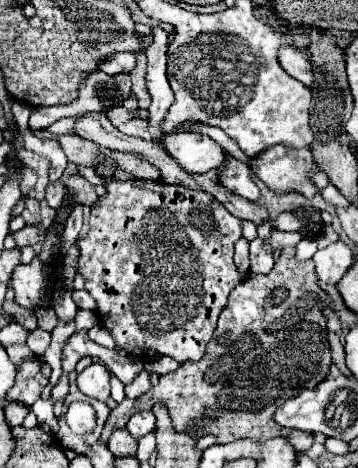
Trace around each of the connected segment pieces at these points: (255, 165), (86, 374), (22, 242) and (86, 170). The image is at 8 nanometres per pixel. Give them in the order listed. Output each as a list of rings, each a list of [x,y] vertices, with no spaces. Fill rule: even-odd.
[[[281,144],[267,148],[251,160],[253,174],[275,194],[297,192],[305,198],[313,198],[317,188],[313,188],[313,184],[309,184],[309,176],[305,176],[309,168],[317,168],[309,148],[293,150]]]
[[[93,362],[77,376],[77,386],[85,396],[105,402],[109,398],[109,388],[111,388],[109,380],[111,380],[109,370],[101,362]]]
[[[25,226],[23,230],[15,232],[13,236],[19,246],[33,246],[39,242],[39,234],[41,234],[41,230],[37,226]]]
[[[77,165],[78,173],[83,176],[92,185],[105,185],[111,182],[111,178],[103,178],[95,173],[95,170],[91,167]]]

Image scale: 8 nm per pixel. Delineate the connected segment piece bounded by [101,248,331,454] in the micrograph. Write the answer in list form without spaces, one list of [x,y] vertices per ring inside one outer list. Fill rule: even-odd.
[[[283,248],[273,270],[267,274],[247,274],[243,282],[229,294],[229,302],[219,316],[217,330],[205,356],[199,362],[183,362],[175,372],[159,376],[159,384],[141,398],[125,398],[103,428],[103,442],[113,428],[123,428],[127,420],[139,410],[151,410],[155,402],[163,402],[173,414],[173,426],[187,430],[193,424],[195,436],[213,434],[221,444],[251,438],[269,440],[283,436],[297,452],[305,452],[313,444],[307,432],[277,428],[273,412],[285,398],[297,394],[301,388],[313,388],[327,378],[331,366],[331,352],[327,342],[327,322],[321,306],[329,306],[327,294],[319,294],[313,260],[299,262],[295,248]],[[203,414],[215,414],[211,422]]]

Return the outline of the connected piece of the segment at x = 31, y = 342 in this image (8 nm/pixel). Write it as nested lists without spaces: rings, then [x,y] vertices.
[[[37,328],[31,332],[31,336],[27,338],[27,346],[33,350],[33,354],[37,356],[43,356],[43,352],[49,348],[49,342],[51,342],[51,336],[45,336],[45,330]]]

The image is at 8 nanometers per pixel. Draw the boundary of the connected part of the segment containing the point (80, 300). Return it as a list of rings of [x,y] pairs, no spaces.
[[[75,290],[73,292],[73,302],[79,306],[79,308],[83,308],[83,310],[91,310],[91,312],[95,312],[97,310],[97,302],[93,302],[93,298],[85,292],[85,290]]]

